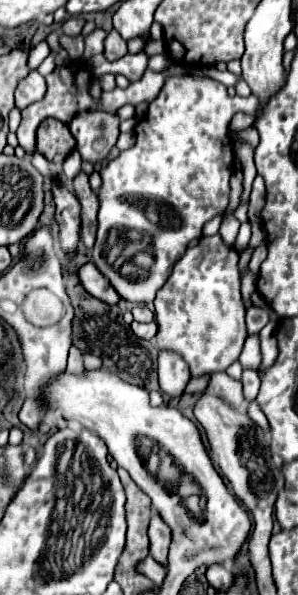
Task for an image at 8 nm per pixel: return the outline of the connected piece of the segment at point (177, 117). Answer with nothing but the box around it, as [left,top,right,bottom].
[92,75,260,305]

